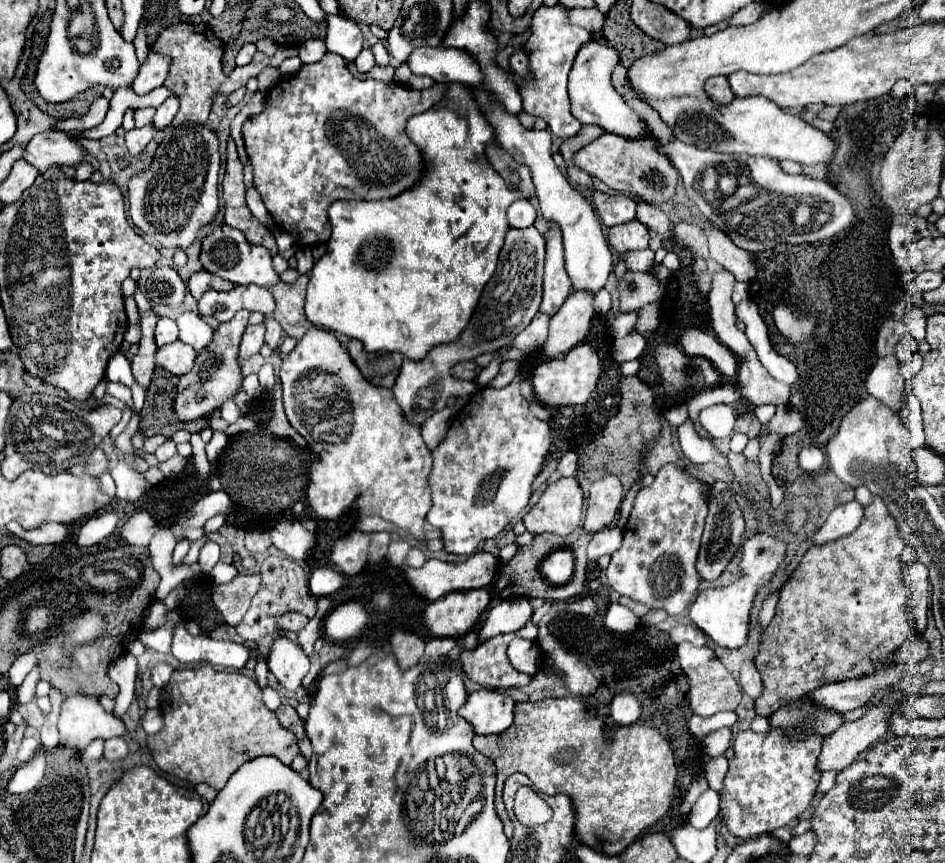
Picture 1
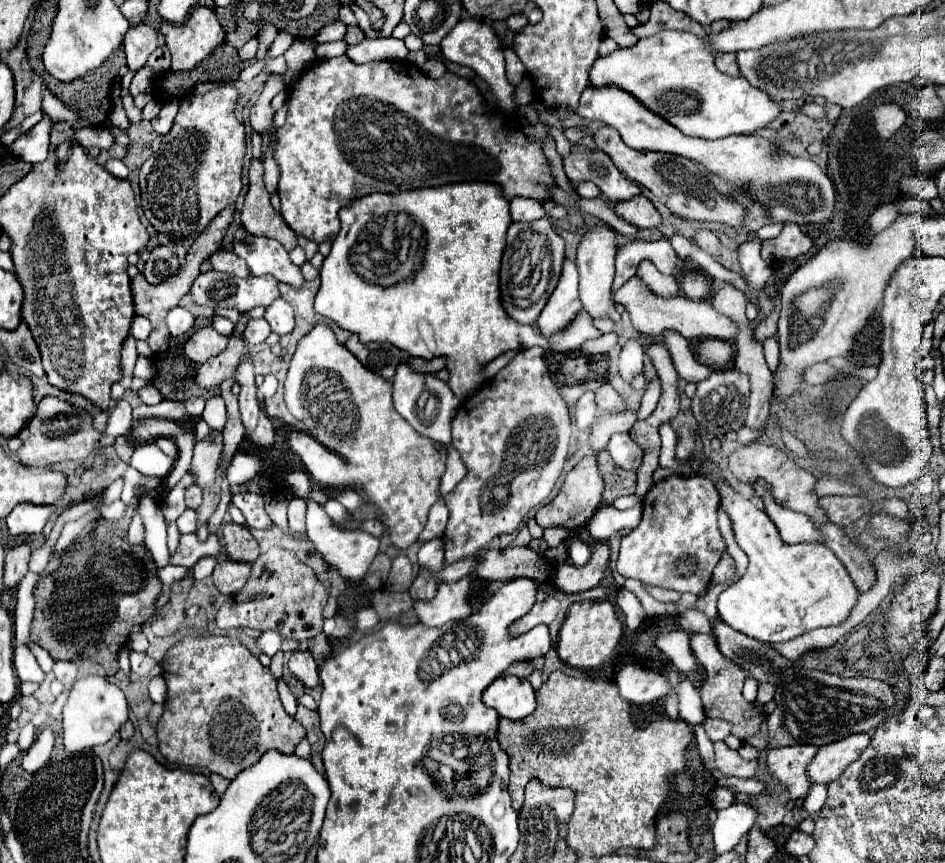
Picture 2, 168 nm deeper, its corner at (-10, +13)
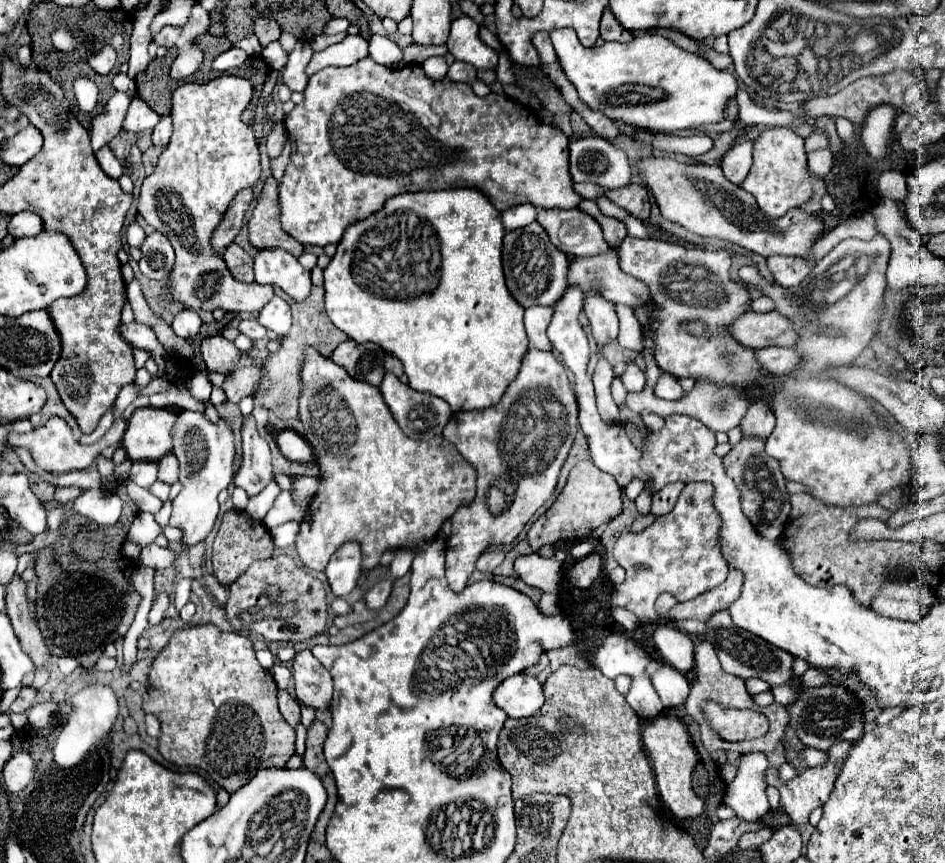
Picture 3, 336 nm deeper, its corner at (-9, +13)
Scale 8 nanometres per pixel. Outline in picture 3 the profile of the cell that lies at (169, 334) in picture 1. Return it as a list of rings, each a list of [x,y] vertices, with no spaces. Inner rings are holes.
[[[184,309],[184,311],[180,311],[180,313],[174,317],[172,329],[174,329],[174,333],[176,333],[178,337],[192,339],[192,337],[198,335],[200,325],[202,325],[202,319],[198,317],[198,313],[192,311],[192,309]]]

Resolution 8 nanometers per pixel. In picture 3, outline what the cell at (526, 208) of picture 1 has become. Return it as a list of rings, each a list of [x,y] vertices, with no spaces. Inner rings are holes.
[[[516,205],[508,211],[502,213],[502,225],[506,231],[514,231],[514,229],[520,229],[520,227],[526,227],[530,225],[532,221],[536,219],[536,207],[534,205]]]

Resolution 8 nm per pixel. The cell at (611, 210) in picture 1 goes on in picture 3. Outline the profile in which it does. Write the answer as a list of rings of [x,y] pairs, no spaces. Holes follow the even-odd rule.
[[[580,137],[570,143],[570,175],[576,183],[596,183],[620,189],[630,183],[632,169],[626,153],[604,137]]]

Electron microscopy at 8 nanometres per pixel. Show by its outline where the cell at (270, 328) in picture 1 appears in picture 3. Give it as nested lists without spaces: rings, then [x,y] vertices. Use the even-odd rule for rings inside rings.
[[[274,297],[258,315],[258,321],[266,327],[266,329],[272,329],[276,335],[284,335],[288,329],[290,329],[290,323],[292,323],[292,311],[290,311],[290,305],[280,299],[280,297]]]

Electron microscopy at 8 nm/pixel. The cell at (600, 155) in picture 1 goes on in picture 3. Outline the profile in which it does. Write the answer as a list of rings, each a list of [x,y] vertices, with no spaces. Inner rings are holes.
[[[642,159],[638,163],[640,167],[640,177],[642,181],[648,185],[648,189],[652,191],[652,195],[656,197],[656,203],[662,211],[662,217],[668,221],[674,221],[682,227],[686,227],[688,231],[700,235],[700,237],[716,237],[716,239],[726,239],[730,243],[736,243],[752,253],[758,253],[762,257],[770,257],[770,255],[800,255],[806,257],[810,253],[810,249],[814,247],[814,243],[824,235],[826,225],[820,217],[810,215],[802,209],[790,209],[784,217],[778,219],[768,219],[766,213],[762,213],[762,209],[756,205],[756,199],[746,193],[744,189],[736,187],[734,183],[730,183],[722,169],[718,165],[690,165],[690,163],[680,163],[674,159]]]

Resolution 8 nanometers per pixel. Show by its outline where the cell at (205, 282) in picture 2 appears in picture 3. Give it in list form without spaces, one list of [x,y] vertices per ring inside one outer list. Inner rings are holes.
[[[222,75],[204,85],[196,85],[196,83],[180,85],[172,93],[170,143],[166,151],[160,155],[154,173],[144,179],[142,189],[140,189],[138,213],[156,231],[164,233],[176,251],[176,263],[166,281],[166,289],[170,291],[170,303],[180,303],[194,311],[200,311],[200,309],[202,311],[222,309],[222,311],[232,311],[232,313],[260,311],[274,297],[274,289],[270,285],[258,285],[258,283],[248,285],[248,283],[236,281],[226,269],[222,255],[212,251],[212,245],[210,245],[210,237],[214,229],[220,225],[236,193],[242,191],[244,187],[252,187],[260,179],[260,173],[262,173],[256,137],[252,129],[240,119],[242,111],[248,107],[252,99],[252,93],[254,93],[252,83],[244,77],[234,77],[234,75]]]

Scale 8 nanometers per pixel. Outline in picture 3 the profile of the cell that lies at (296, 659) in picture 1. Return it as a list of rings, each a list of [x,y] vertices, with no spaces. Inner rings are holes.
[[[310,649],[296,653],[292,663],[296,701],[312,709],[328,709],[332,701],[332,675],[320,665]]]

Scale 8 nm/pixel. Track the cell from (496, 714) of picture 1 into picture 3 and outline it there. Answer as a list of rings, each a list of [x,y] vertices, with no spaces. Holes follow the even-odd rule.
[[[520,673],[508,677],[494,691],[494,701],[508,717],[522,719],[534,715],[544,705],[544,691],[536,677]]]

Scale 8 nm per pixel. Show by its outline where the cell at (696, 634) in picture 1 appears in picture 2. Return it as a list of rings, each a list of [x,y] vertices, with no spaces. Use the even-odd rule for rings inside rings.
[[[685,611],[681,617],[679,617],[679,625],[683,627],[683,631],[687,633],[711,633],[713,627],[709,623],[709,619],[701,613],[701,611]]]

